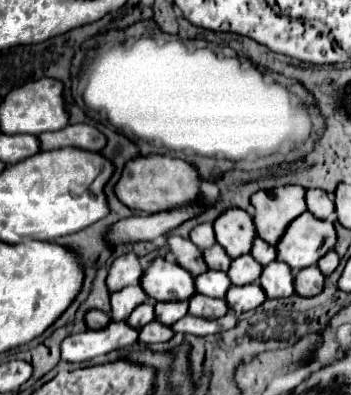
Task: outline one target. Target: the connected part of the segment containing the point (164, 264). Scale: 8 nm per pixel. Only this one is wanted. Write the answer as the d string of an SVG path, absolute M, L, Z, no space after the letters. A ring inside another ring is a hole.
M154 259L140 277L140 287L154 301L186 301L194 295L194 279L178 263Z

